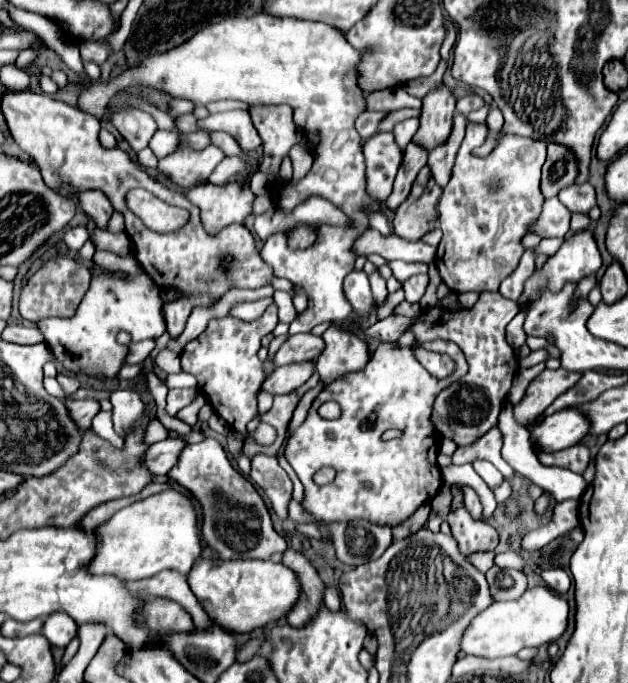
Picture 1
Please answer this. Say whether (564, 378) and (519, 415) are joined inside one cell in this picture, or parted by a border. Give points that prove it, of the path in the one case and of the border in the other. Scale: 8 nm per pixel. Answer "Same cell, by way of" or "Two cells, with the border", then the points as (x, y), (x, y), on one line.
Same cell, by way of (544, 397)

